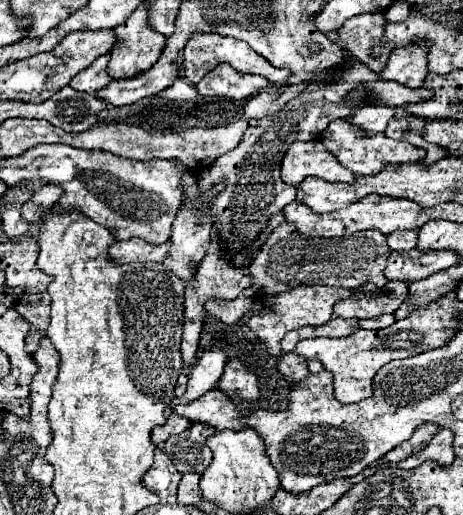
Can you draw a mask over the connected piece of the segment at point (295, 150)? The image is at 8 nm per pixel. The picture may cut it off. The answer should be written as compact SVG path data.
M320 140L292 142L282 160L282 180L286 184L298 186L306 176L316 176L326 182L348 182L352 184L356 176L336 162L330 150L324 150Z

